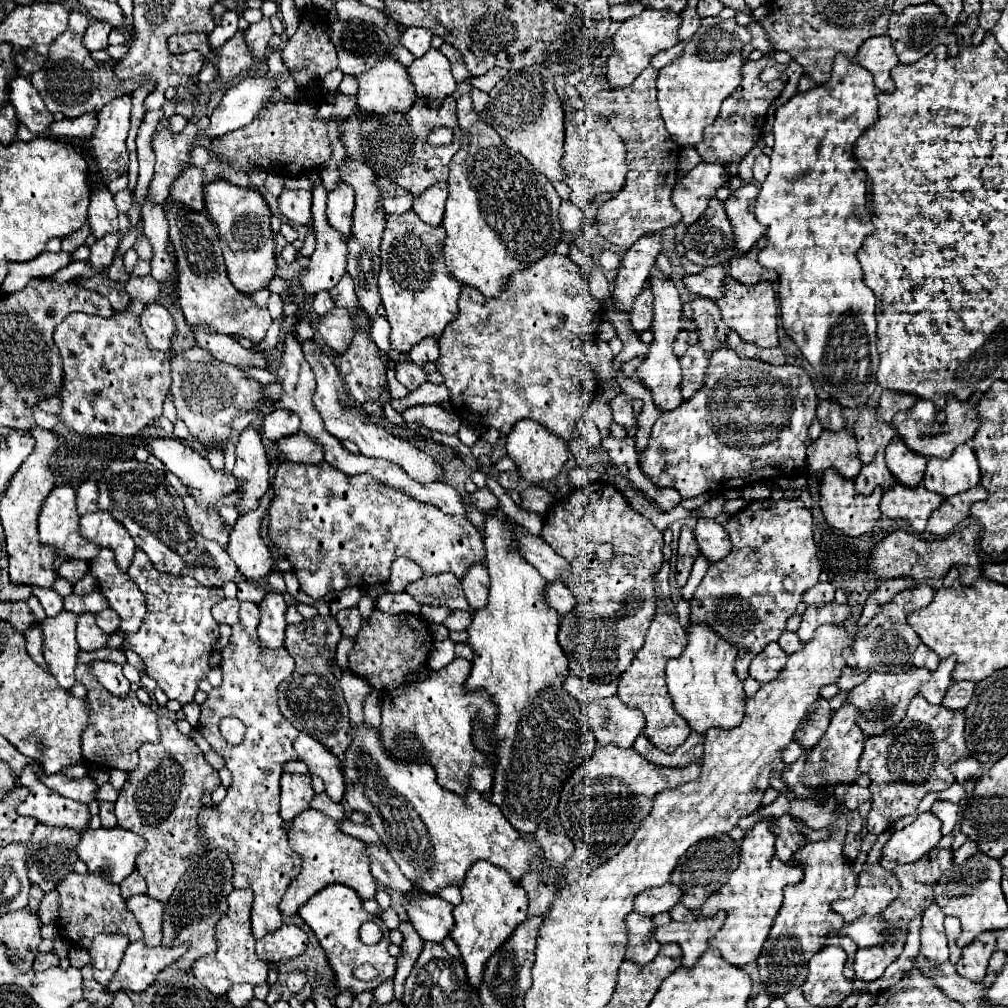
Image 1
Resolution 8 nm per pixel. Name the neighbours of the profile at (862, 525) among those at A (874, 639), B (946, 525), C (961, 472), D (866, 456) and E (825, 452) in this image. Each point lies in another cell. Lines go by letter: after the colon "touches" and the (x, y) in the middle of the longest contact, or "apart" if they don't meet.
A: apart
B: apart
C: apart
D: apart
E: touches (835, 474)

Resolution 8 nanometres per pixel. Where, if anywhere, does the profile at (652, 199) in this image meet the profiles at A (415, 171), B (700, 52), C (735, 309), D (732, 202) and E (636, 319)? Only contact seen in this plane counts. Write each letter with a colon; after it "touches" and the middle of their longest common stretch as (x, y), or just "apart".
A: apart
B: touches (661, 115)
C: apart
D: apart
E: apart

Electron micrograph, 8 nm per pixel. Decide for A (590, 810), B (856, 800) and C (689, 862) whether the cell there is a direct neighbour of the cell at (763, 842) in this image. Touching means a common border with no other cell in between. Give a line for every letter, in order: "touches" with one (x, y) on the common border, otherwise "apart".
A: apart
B: apart
C: touches (727, 877)

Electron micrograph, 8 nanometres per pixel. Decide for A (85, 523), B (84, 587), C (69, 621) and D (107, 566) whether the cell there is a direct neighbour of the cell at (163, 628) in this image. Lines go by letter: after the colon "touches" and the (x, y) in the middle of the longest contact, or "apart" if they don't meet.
A: touches (131, 560)
B: apart
C: apart
D: touches (144, 601)

